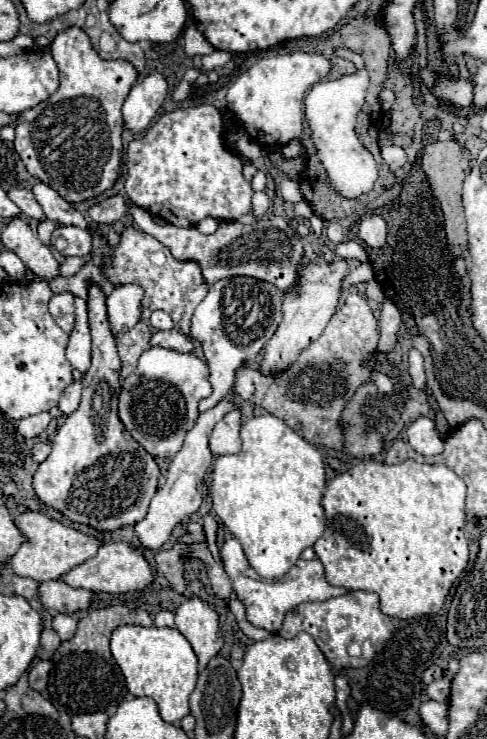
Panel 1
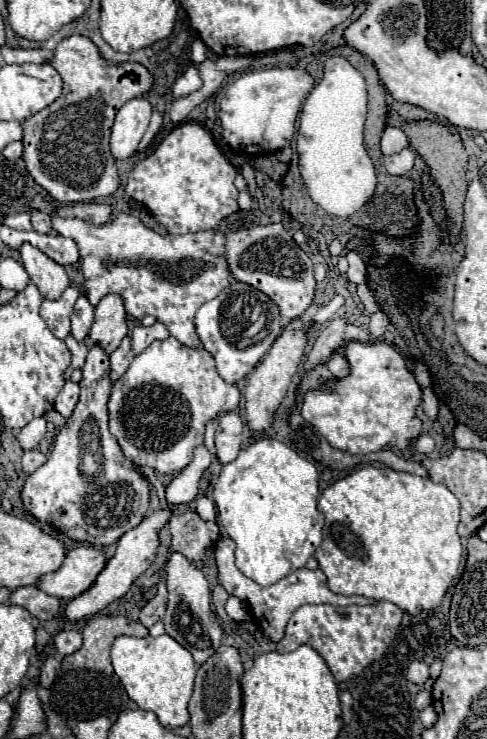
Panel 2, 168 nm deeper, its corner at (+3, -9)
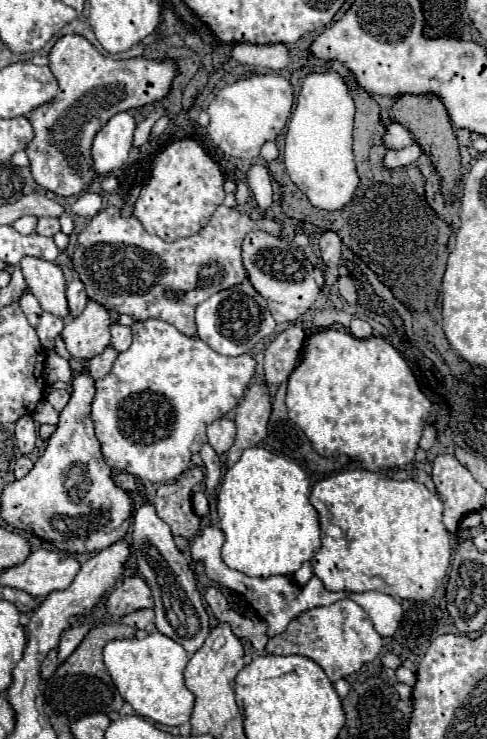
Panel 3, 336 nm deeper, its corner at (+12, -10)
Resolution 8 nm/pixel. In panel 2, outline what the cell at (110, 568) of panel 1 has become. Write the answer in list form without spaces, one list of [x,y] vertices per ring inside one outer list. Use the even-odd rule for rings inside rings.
[[[79,545],[69,549],[61,567],[49,575],[43,575],[37,581],[37,587],[57,599],[73,599],[95,583],[105,563],[107,557],[99,549],[91,545]]]

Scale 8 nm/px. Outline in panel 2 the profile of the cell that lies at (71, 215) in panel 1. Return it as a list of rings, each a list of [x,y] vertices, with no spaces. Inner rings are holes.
[[[117,213],[105,225],[93,225],[81,219],[63,219],[57,215],[51,221],[53,221],[53,229],[59,235],[77,241],[79,255],[81,255],[81,271],[85,277],[83,285],[91,305],[97,305],[109,293],[117,293],[123,297],[125,311],[135,319],[153,315],[183,345],[201,347],[193,317],[205,301],[217,297],[233,281],[233,275],[229,275],[229,263],[225,263],[225,233],[221,233],[219,229],[209,229],[209,231],[187,233],[187,235],[169,235],[169,233],[159,235],[153,229],[145,227],[139,217],[129,213]]]

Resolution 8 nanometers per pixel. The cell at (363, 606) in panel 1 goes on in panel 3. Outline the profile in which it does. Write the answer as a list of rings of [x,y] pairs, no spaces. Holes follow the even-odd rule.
[[[340,600],[332,606],[318,606],[298,614],[288,628],[268,640],[268,654],[300,654],[322,666],[330,682],[358,672],[366,662],[372,662],[382,650],[382,636],[374,630],[368,614],[352,600]]]

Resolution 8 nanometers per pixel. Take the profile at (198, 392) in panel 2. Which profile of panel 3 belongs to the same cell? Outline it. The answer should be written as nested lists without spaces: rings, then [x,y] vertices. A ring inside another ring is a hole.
[[[144,320],[144,322],[136,322],[132,326],[132,332],[134,332],[134,342],[132,346],[126,350],[126,352],[120,352],[110,374],[106,374],[104,378],[96,380],[96,396],[94,396],[94,402],[92,402],[92,420],[94,420],[94,426],[96,426],[96,436],[100,440],[100,446],[102,446],[102,454],[104,454],[104,460],[108,462],[108,466],[112,470],[122,470],[122,472],[128,472],[132,476],[138,476],[140,480],[146,480],[146,482],[170,482],[174,480],[176,476],[180,476],[182,472],[186,472],[190,468],[190,458],[192,454],[196,454],[202,444],[206,442],[206,428],[216,420],[216,418],[222,418],[226,412],[234,410],[238,406],[238,402],[242,400],[244,396],[244,388],[248,386],[252,374],[254,374],[254,366],[256,362],[244,354],[244,356],[236,356],[236,358],[228,358],[228,356],[220,356],[216,354],[212,348],[208,348],[208,344],[204,344],[200,338],[188,338],[184,334],[180,334],[172,324],[168,322],[162,322],[162,320]]]

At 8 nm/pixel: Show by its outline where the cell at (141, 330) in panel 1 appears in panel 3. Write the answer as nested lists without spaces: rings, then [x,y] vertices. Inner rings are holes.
[[[108,346],[108,348],[106,348],[102,354],[98,354],[96,358],[92,358],[92,360],[88,362],[88,370],[90,370],[92,378],[94,378],[94,380],[104,378],[104,376],[112,370],[116,358],[118,358],[118,352],[116,352],[112,346]]]

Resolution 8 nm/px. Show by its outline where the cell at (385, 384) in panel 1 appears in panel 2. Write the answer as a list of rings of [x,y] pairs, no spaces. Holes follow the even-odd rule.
[[[343,349],[333,351],[331,359],[327,361],[327,369],[329,369],[329,373],[335,375],[335,377],[343,377],[343,375],[349,373],[349,363],[347,363],[347,359],[345,359],[345,355],[343,355],[341,351],[343,351]]]

